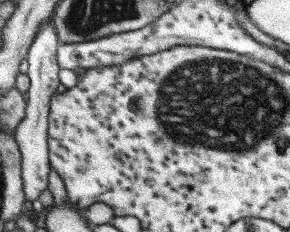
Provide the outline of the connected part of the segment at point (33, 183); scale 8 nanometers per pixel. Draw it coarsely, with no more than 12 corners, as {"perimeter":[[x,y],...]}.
{"perimeter":[[52,22],[27,61],[27,115],[16,128],[27,200],[48,190],[49,114],[61,90]]}

